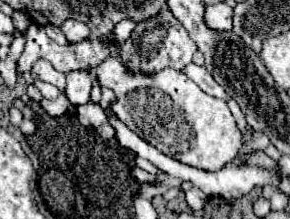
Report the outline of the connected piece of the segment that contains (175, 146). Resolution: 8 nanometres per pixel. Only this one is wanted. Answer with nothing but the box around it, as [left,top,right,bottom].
[95,56,243,170]

